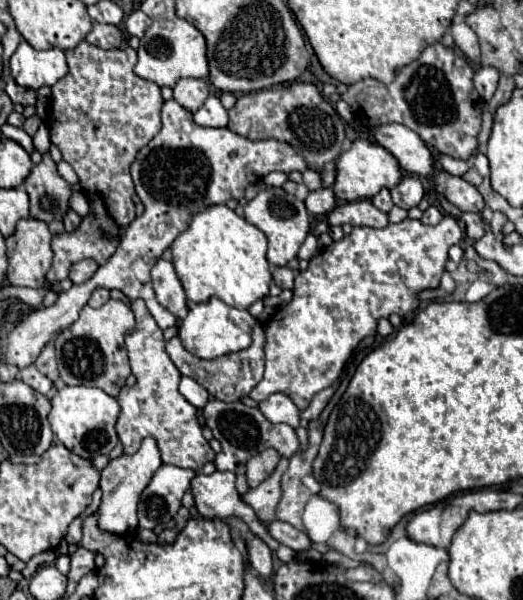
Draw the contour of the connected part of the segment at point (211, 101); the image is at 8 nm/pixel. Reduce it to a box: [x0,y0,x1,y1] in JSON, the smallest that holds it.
[193,95,229,127]

